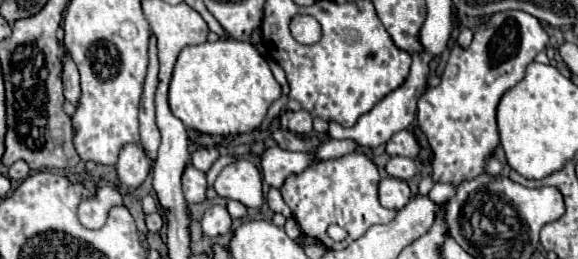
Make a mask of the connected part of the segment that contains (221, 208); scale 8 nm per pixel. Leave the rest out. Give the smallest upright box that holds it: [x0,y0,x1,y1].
[202,205,232,237]

